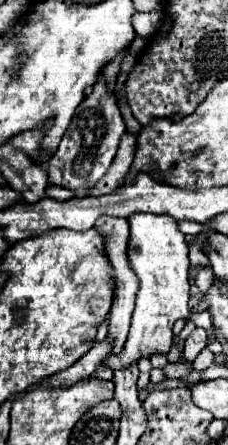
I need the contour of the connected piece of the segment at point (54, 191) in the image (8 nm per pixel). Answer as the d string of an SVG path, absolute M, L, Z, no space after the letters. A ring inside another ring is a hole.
M48 186L46 188L46 196L50 196L50 198L56 198L56 200L70 200L75 197L75 194L72 194L70 190L66 190L66 188L60 188L60 186Z

